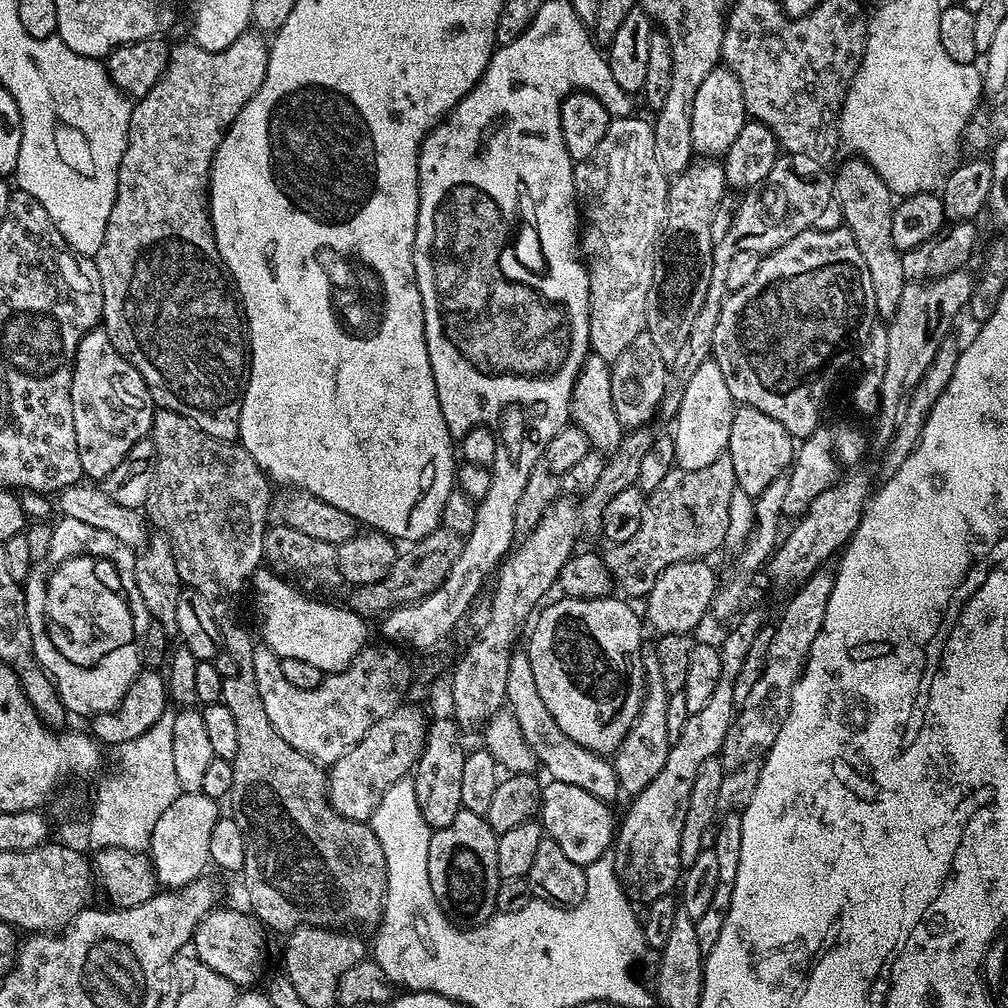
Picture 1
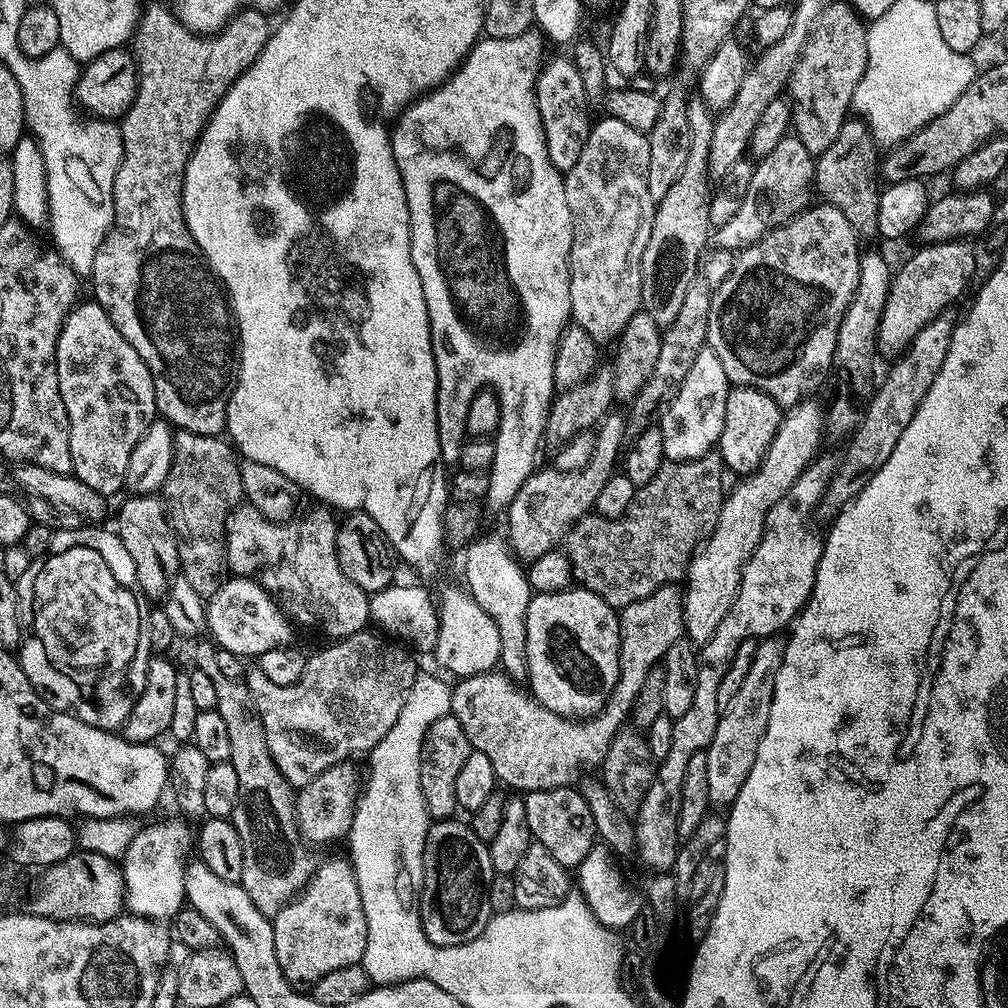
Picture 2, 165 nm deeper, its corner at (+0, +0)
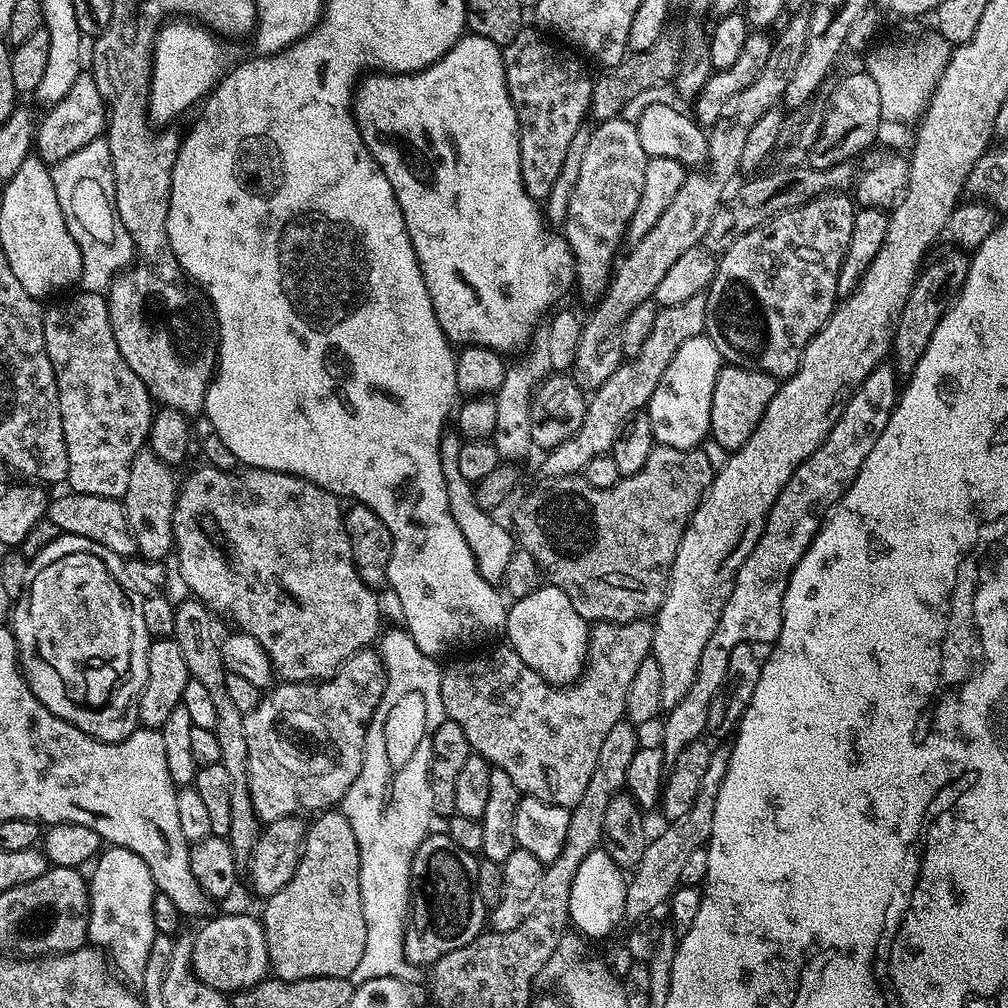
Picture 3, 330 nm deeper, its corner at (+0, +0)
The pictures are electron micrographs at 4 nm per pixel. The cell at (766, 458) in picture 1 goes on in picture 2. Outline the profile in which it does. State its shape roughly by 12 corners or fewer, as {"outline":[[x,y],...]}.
{"outline":[[729,387],[718,445],[740,478],[762,462],[782,409],[757,388]]}

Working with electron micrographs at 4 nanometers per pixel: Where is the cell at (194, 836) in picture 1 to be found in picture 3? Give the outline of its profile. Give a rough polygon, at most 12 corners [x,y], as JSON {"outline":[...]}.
{"outline":[[99,853],[88,940],[132,986],[158,935],[138,854]]}

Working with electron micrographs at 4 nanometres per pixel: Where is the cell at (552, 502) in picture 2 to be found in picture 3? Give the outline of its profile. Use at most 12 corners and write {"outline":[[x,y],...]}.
{"outline":[[708,297],[660,308],[641,353],[591,393],[582,426],[544,456],[583,473],[647,409],[682,342],[705,335]]}

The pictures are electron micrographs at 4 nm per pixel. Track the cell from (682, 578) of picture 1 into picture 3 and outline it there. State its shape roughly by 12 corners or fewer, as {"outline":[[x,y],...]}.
{"outline":[[653,621],[593,623],[548,684],[510,646],[440,673],[445,717],[523,795],[571,810]]}

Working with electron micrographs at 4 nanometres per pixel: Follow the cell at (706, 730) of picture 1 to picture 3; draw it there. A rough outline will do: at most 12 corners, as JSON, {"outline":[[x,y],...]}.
{"outline":[[868,373],[781,484],[682,702],[670,766],[708,727],[734,646],[775,641],[788,580],[870,458],[898,373]]}

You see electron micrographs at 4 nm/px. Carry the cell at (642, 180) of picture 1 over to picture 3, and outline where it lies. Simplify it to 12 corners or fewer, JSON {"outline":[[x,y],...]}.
{"outline":[[633,121],[592,128],[562,225],[602,297],[649,159]]}

